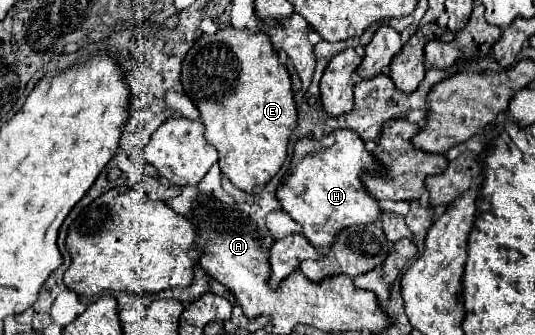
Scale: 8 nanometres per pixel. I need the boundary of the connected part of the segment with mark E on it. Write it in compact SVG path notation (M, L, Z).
M233 25L219 29L215 35L201 35L183 59L181 83L189 99L201 113L205 125L205 139L219 151L219 167L231 183L247 193L255 185L265 185L283 165L287 157L287 143L297 125L297 107L291 91L291 77L281 65L273 43L263 31L235 29Z

